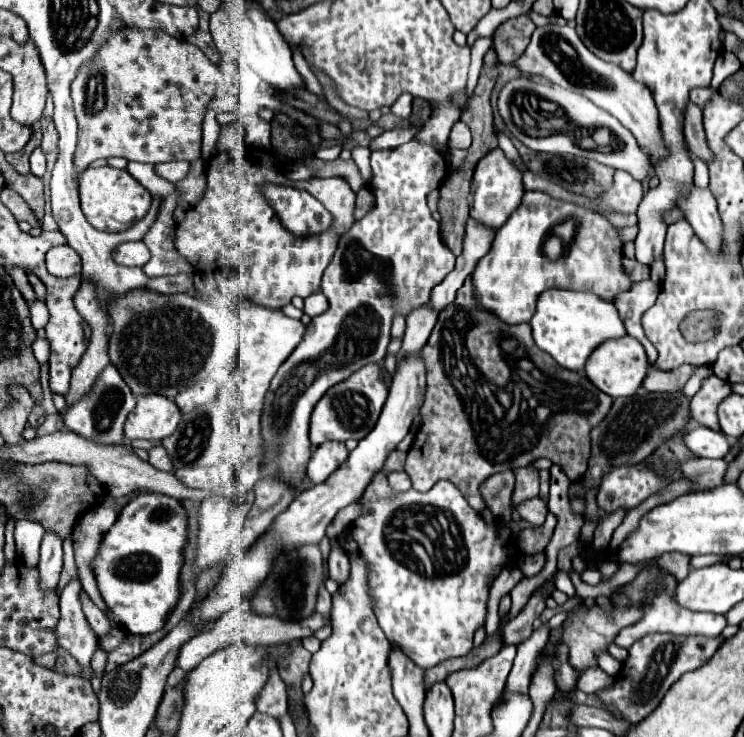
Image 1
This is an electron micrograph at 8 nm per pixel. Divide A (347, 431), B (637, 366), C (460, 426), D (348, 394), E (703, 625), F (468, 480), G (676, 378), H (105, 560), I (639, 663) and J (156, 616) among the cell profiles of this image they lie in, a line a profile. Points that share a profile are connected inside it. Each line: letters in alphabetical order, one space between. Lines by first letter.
A D
B
C F
E
G
H J
I

